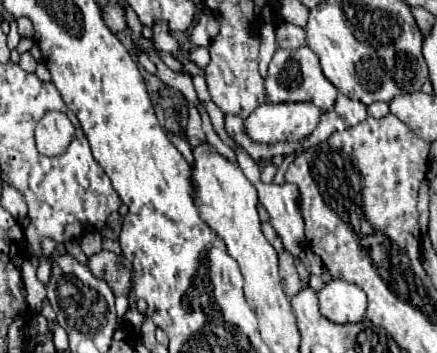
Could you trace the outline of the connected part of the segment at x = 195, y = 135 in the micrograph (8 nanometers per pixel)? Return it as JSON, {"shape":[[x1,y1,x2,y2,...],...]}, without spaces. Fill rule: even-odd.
{"shape":[[183,95,182,99,188,105,188,121,187,129,185,129,185,135,187,135,187,141,191,145,197,145,197,143,205,143,205,135,201,131,201,116,198,109,191,104]]}

